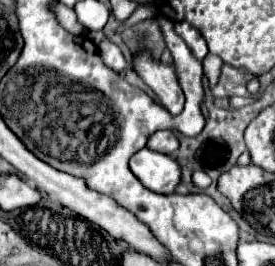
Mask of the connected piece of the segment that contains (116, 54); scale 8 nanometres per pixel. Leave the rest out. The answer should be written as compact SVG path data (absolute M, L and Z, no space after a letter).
M103 40L99 44L99 54L105 62L105 66L109 66L115 72L123 72L125 70L125 58L121 54L121 50L111 42L111 40Z

